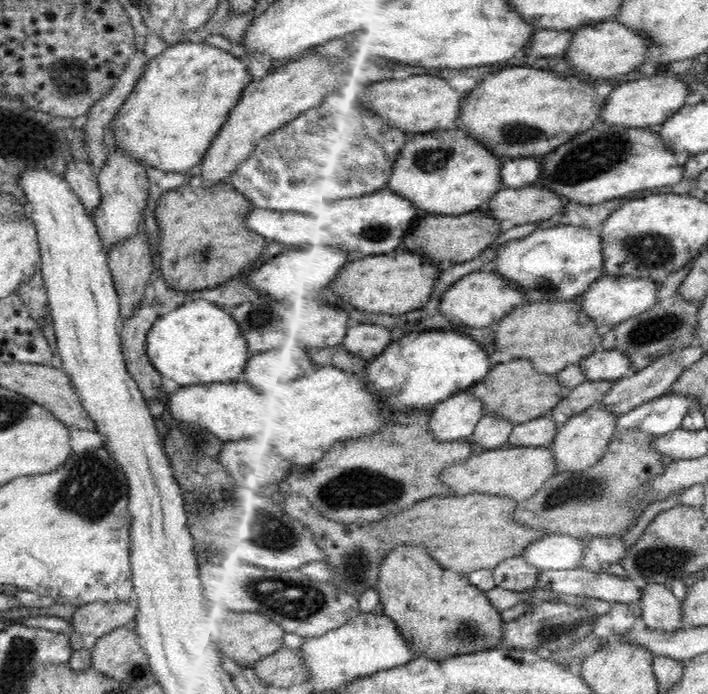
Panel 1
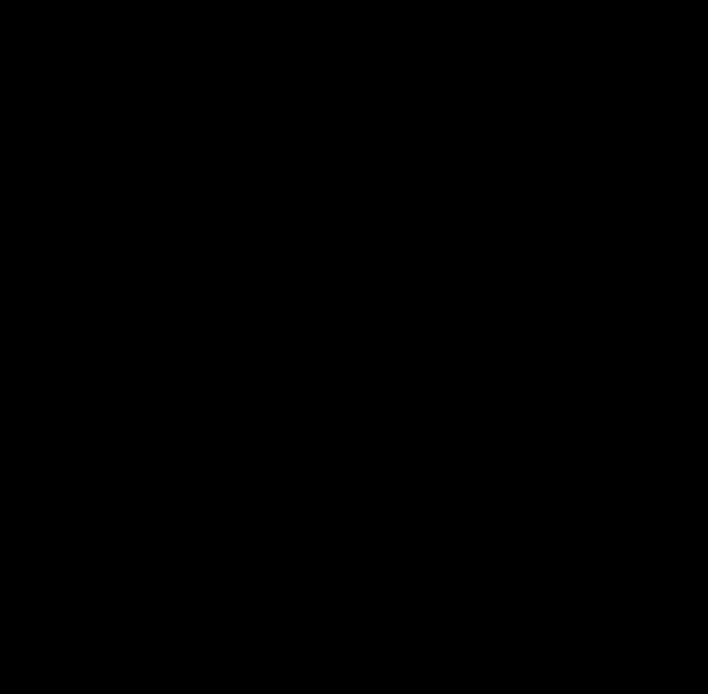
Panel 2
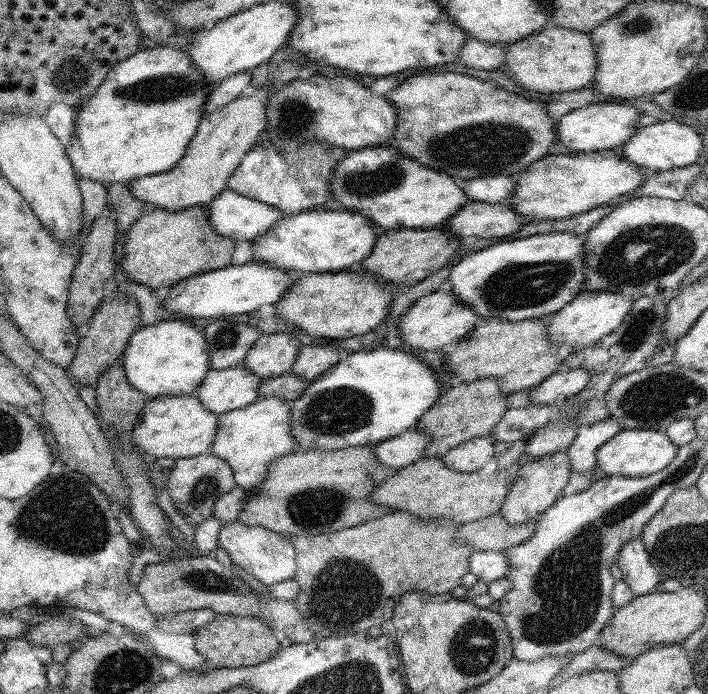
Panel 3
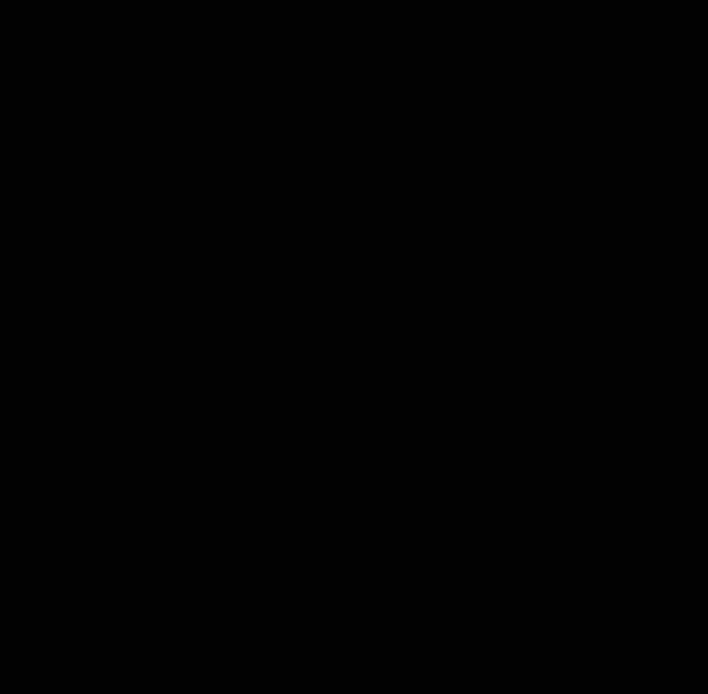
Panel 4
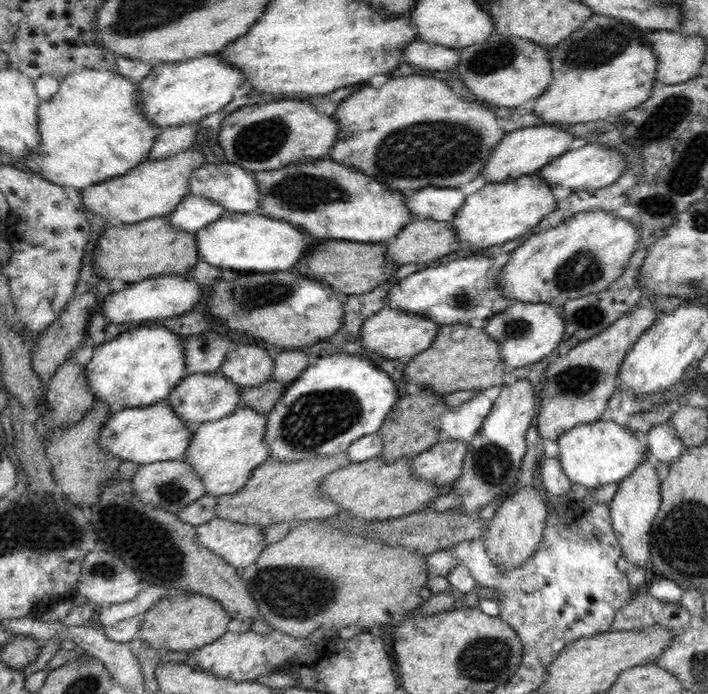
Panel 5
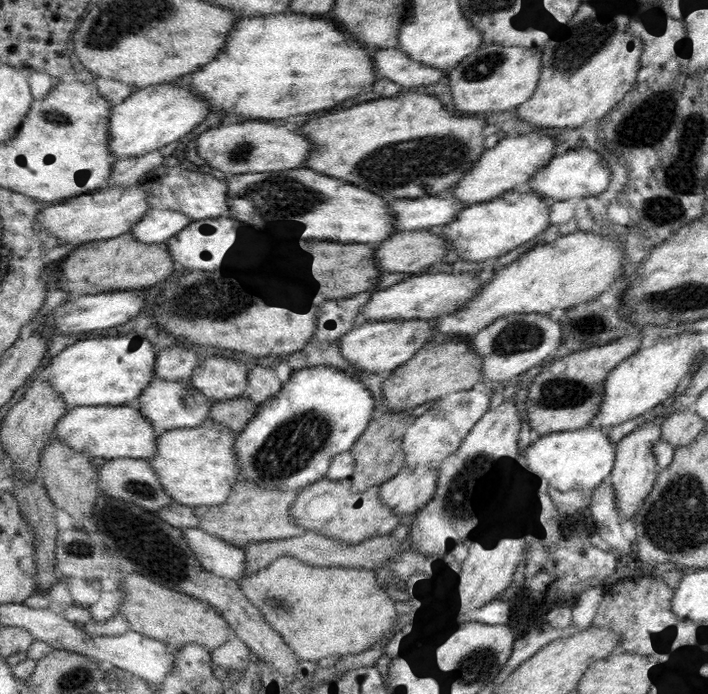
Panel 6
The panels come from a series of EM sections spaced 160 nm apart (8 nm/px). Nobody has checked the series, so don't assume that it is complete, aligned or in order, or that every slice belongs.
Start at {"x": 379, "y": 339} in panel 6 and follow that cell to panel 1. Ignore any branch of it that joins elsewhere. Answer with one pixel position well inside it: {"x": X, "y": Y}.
{"x": 478, "y": 299}

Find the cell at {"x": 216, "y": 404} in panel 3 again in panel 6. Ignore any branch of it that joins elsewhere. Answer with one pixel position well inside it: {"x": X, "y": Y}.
{"x": 169, "y": 405}

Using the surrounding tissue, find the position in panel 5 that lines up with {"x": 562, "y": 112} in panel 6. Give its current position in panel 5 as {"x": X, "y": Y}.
{"x": 555, "y": 119}

